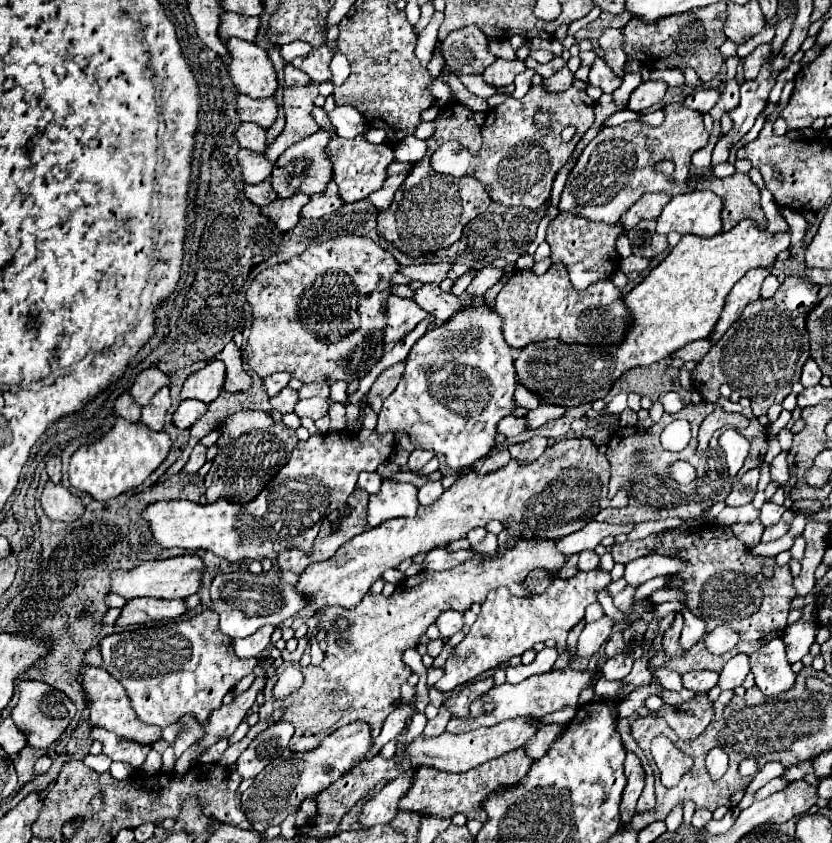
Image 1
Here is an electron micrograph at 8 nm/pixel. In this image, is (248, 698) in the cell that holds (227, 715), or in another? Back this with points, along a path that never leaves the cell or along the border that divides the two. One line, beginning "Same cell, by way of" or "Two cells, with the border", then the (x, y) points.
Same cell, by way of (236, 706)

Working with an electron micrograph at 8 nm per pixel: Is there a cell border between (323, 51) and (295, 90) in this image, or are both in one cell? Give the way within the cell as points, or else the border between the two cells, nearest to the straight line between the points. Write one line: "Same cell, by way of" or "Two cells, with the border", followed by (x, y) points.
Two cells, with the border (292, 63), (296, 68), (298, 68), (298, 70), (305, 72), (312, 80), (314, 80), (314, 82), (317, 82), (319, 85)

